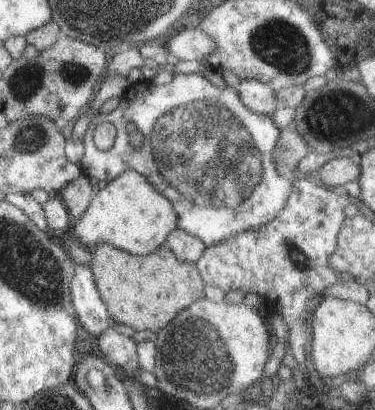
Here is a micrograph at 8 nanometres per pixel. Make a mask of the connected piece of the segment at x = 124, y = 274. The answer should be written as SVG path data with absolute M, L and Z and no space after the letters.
M108 244L97 245L91 252L89 265L110 319L116 324L133 327L136 332L145 329L157 332L180 311L205 297L206 285L195 262L181 262L163 245L145 256L132 255Z

